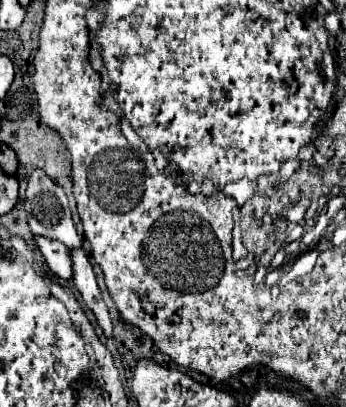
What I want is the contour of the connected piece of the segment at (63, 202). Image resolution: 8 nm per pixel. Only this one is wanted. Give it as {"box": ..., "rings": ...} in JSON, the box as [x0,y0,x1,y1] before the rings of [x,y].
{"box":[24,169,82,247],"rings":[[[34,169],[28,175],[28,185],[26,185],[26,195],[24,195],[24,209],[28,213],[28,225],[30,225],[34,235],[56,239],[56,241],[64,243],[66,247],[80,247],[82,245],[82,239],[78,237],[74,221],[72,221],[72,215],[70,215],[66,193],[62,191],[60,185],[56,185],[40,169]]]}

